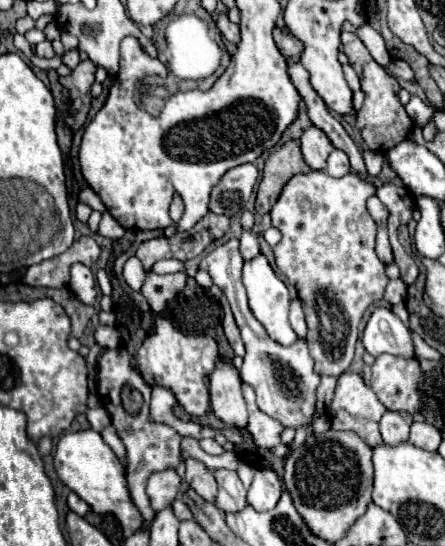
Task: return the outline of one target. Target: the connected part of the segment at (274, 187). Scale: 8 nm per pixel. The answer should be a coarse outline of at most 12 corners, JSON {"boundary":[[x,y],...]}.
{"boundary":[[288,140],[262,170],[256,212],[266,214],[282,186],[310,172],[300,144]]}

